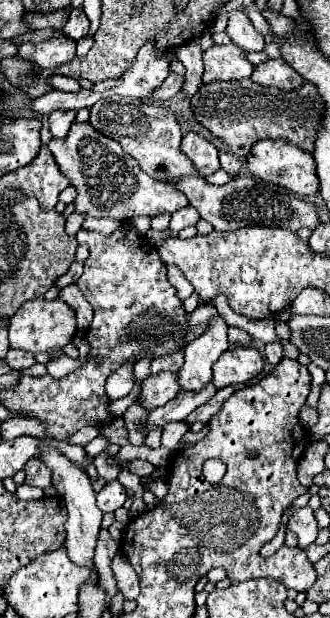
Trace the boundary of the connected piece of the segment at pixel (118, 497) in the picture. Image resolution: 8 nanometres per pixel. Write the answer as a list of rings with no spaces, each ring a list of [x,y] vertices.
[[[118,479],[108,482],[108,485],[96,494],[98,509],[104,514],[114,512],[118,507],[122,507],[126,501],[126,489]]]

